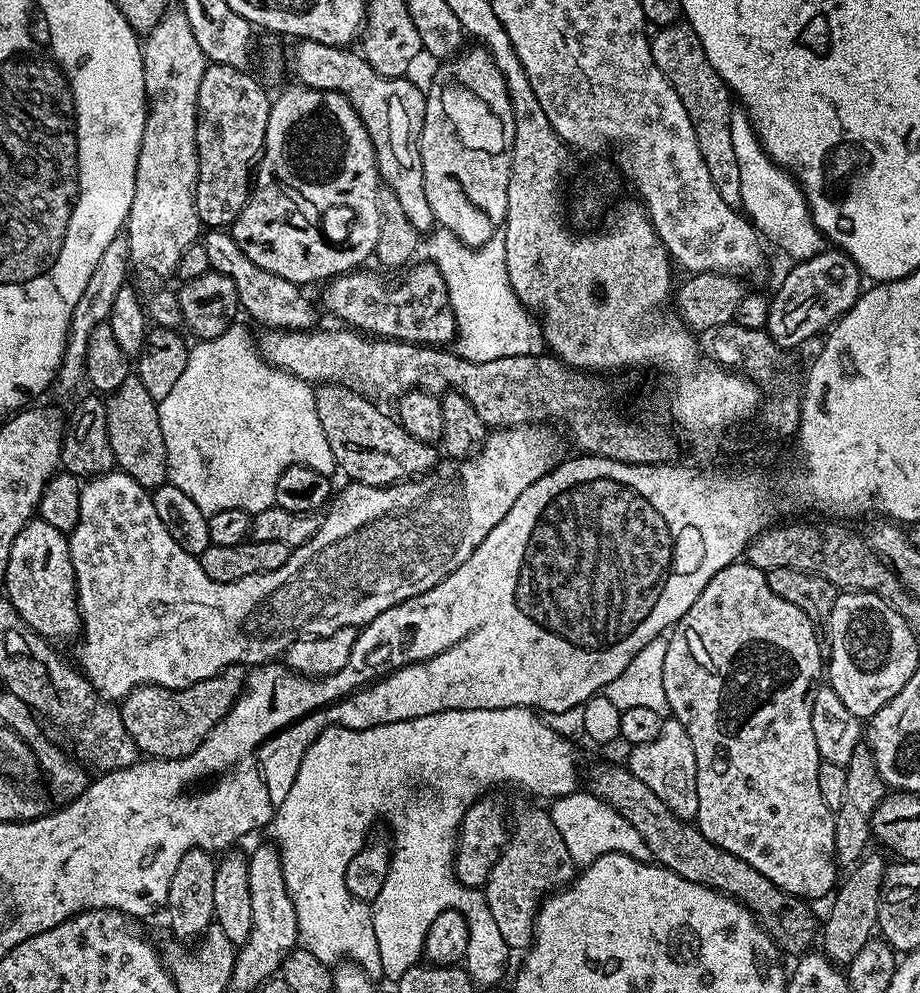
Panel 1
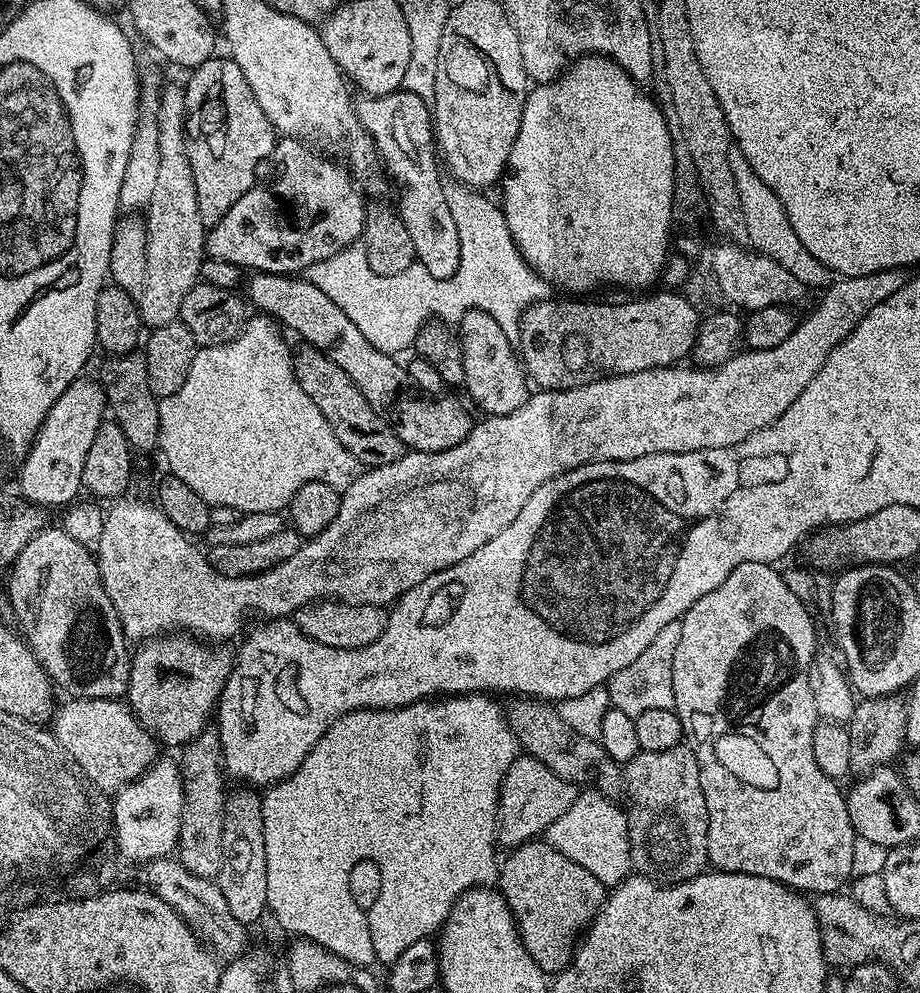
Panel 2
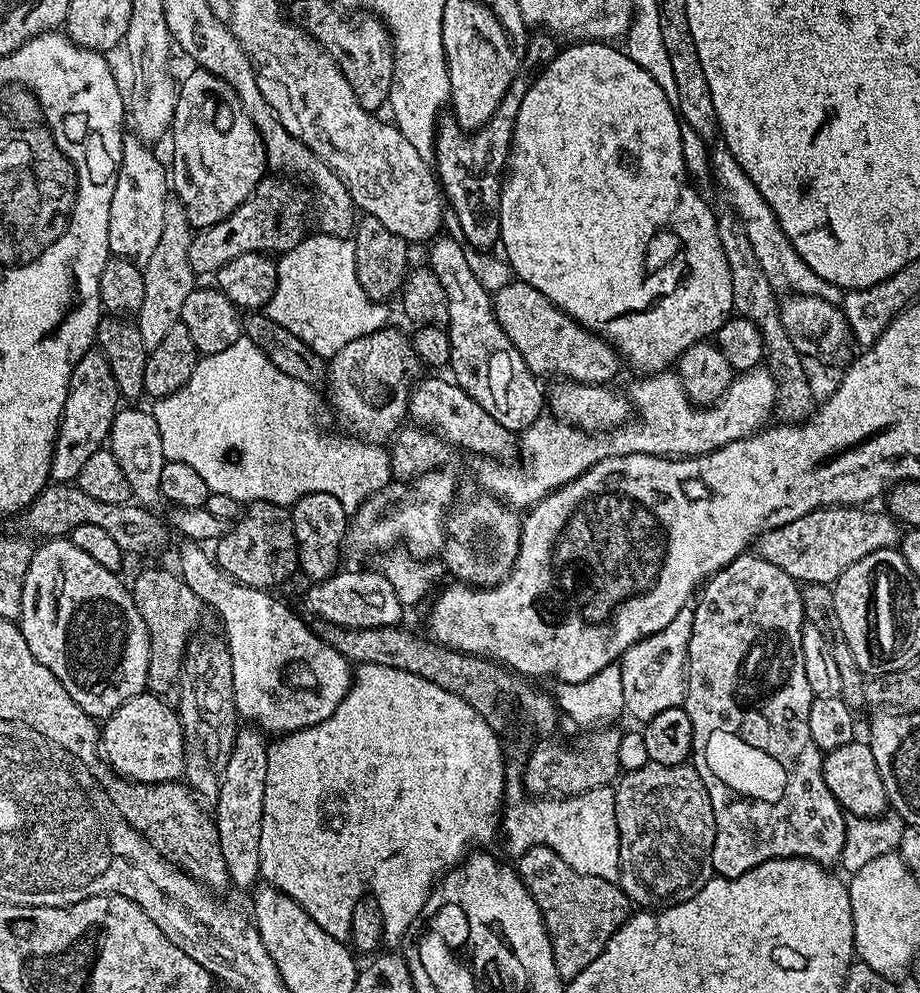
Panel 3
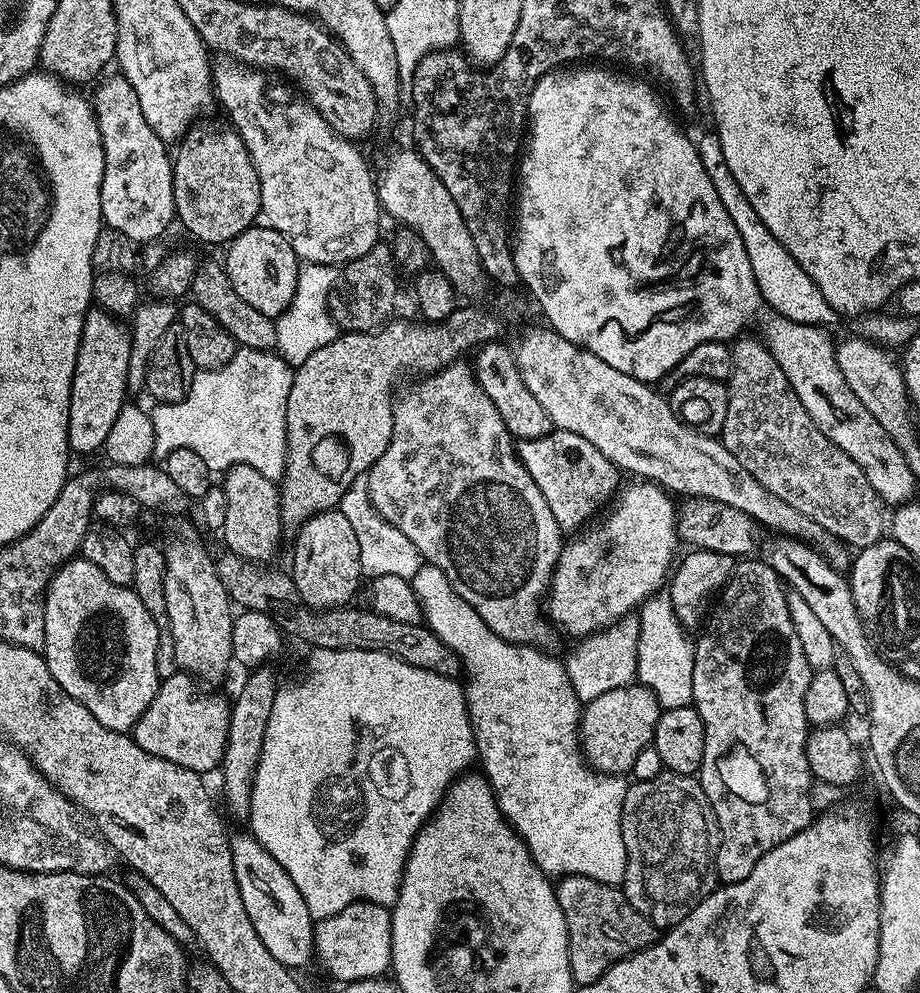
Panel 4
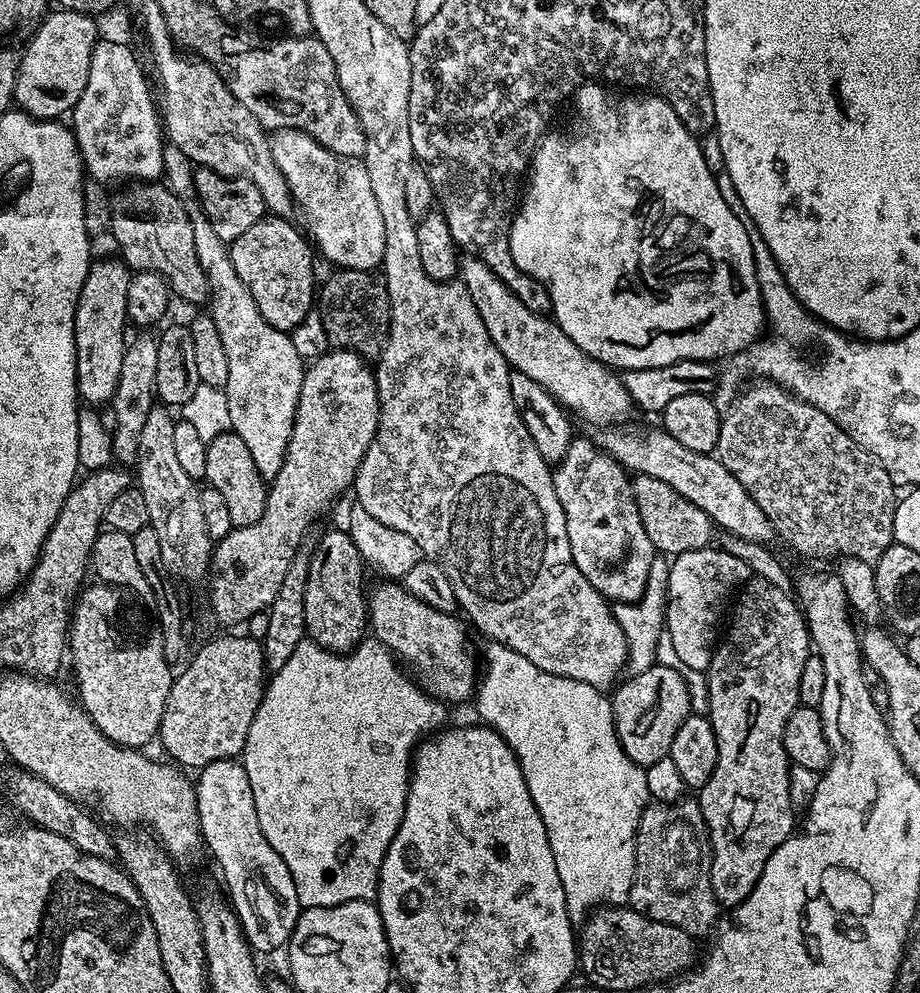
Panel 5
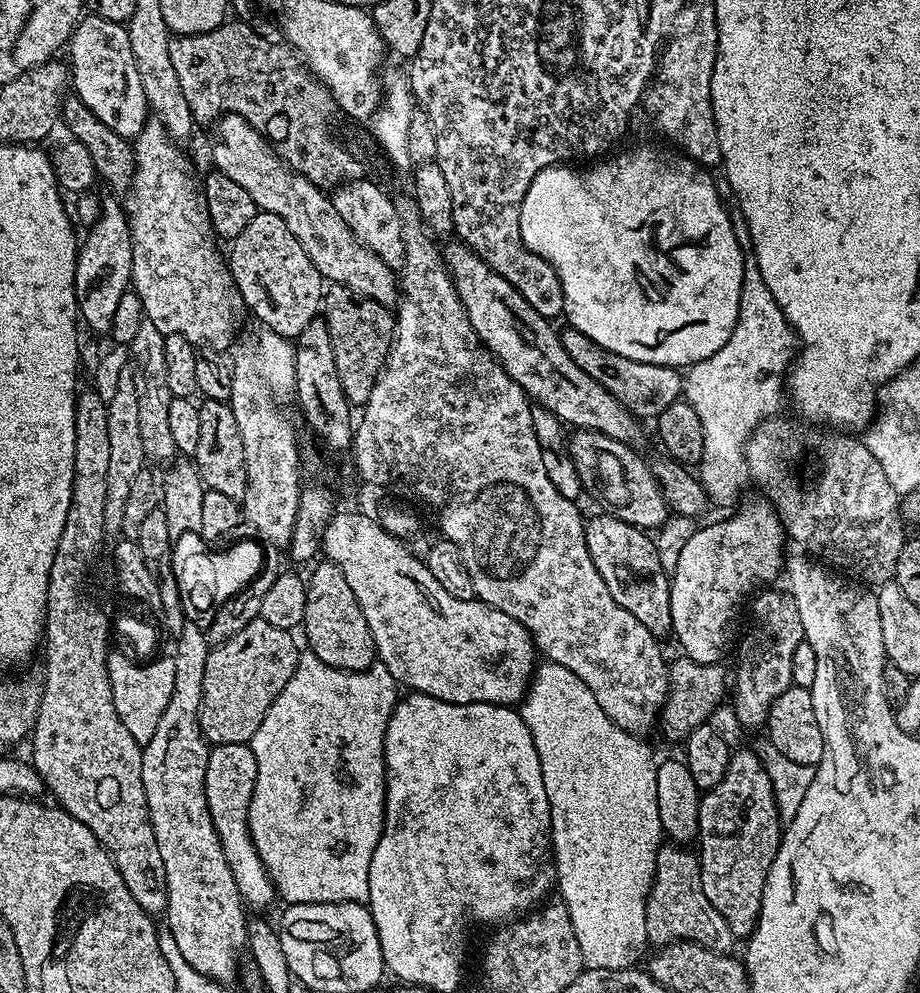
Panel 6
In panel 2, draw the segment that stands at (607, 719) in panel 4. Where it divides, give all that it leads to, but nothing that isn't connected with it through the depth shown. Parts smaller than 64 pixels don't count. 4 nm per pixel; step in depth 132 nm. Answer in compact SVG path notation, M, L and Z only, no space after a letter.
M527 754L517 755L516 760L506 770L504 780L500 784L500 797L496 807L497 841L503 847L505 844L505 849L511 850L519 848L521 844L527 844L530 840L543 837L547 833L548 827L558 818L562 818L562 814L566 814L566 810L570 810L570 806L576 801L577 795L577 785L558 778L558 774L554 774L554 770L547 768L543 762Z

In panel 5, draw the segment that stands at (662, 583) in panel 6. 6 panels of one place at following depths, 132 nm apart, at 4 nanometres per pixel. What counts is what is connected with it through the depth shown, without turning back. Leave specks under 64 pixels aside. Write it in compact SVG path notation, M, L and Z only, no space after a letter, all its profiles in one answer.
M576 438L555 465L552 481L554 494L558 494L558 502L562 502L562 514L566 514L570 554L574 554L574 562L586 582L609 602L640 600L646 590L646 580L650 578L650 566L658 553L650 538L646 538L629 473L595 439Z

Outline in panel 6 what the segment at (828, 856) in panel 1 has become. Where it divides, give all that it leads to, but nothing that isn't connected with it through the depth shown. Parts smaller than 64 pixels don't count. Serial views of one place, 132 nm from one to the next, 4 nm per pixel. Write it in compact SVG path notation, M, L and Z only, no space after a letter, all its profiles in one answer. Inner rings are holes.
M772 590L755 593L751 601L752 625L744 637L739 637L738 647L734 652L736 676L734 672L734 679L730 684L730 705L743 727L748 730L763 729L767 725L768 711L774 698L793 687L790 662L794 659L794 646L805 643L796 599L784 590L768 591ZM751 747L743 748L729 755L728 769L722 782L701 795L698 833L702 891L706 898L710 898L710 906L726 918L726 926L730 926L736 938L747 938L756 928L766 878L778 854L782 835L770 778L757 753Z

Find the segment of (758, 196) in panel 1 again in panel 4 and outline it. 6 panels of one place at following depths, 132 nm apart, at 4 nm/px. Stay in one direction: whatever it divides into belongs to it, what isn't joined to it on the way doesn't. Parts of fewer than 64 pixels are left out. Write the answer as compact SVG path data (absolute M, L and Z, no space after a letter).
M708 130L701 140L695 141L695 145L702 158L702 166L706 166L706 174L710 174L710 182L714 182L714 190L718 190L722 206L726 206L726 214L730 214L734 226L738 226L738 234L742 234L742 246L746 246L750 270L754 270L754 282L760 291L761 301L780 316L790 318L790 322L828 326L834 319L830 302L822 298L822 290L818 290L814 278L810 278L810 274L806 274L806 270L794 262L786 246L782 246L782 242L778 242L778 238L774 238L774 234L762 226L762 218L754 214L754 206L750 206L746 194L742 194L742 186L738 186L734 174L730 174L730 166L726 166L726 154L722 154L718 133Z

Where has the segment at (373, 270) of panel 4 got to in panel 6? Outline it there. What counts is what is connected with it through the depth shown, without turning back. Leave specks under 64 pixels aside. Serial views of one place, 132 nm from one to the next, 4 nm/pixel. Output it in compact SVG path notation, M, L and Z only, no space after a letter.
M333 284L324 293L322 319L328 323L334 342L334 362L338 362L338 378L342 378L342 390L349 405L363 406L392 349L392 333L396 331L393 313L346 286Z

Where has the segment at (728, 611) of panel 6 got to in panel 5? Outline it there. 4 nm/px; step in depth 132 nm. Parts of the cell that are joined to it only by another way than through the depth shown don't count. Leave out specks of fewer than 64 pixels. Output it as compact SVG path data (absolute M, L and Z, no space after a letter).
M716 546L684 552L675 557L671 565L666 635L670 642L674 642L674 654L678 654L681 665L687 671L707 673L721 631L723 604L733 599L737 589L749 579L750 571L742 558L723 552Z

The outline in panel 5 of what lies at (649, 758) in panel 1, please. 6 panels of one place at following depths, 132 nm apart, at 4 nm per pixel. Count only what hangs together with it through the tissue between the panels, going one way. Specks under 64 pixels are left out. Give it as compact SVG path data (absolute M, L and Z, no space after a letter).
M688 799L652 802L645 808L636 831L636 873L630 886L628 904L646 918L678 926L678 930L686 930L686 934L693 938L701 938L704 935L707 937L717 927L722 908L717 904L716 895L710 886L712 844L708 841L708 827L702 818L699 803L695 799Z

